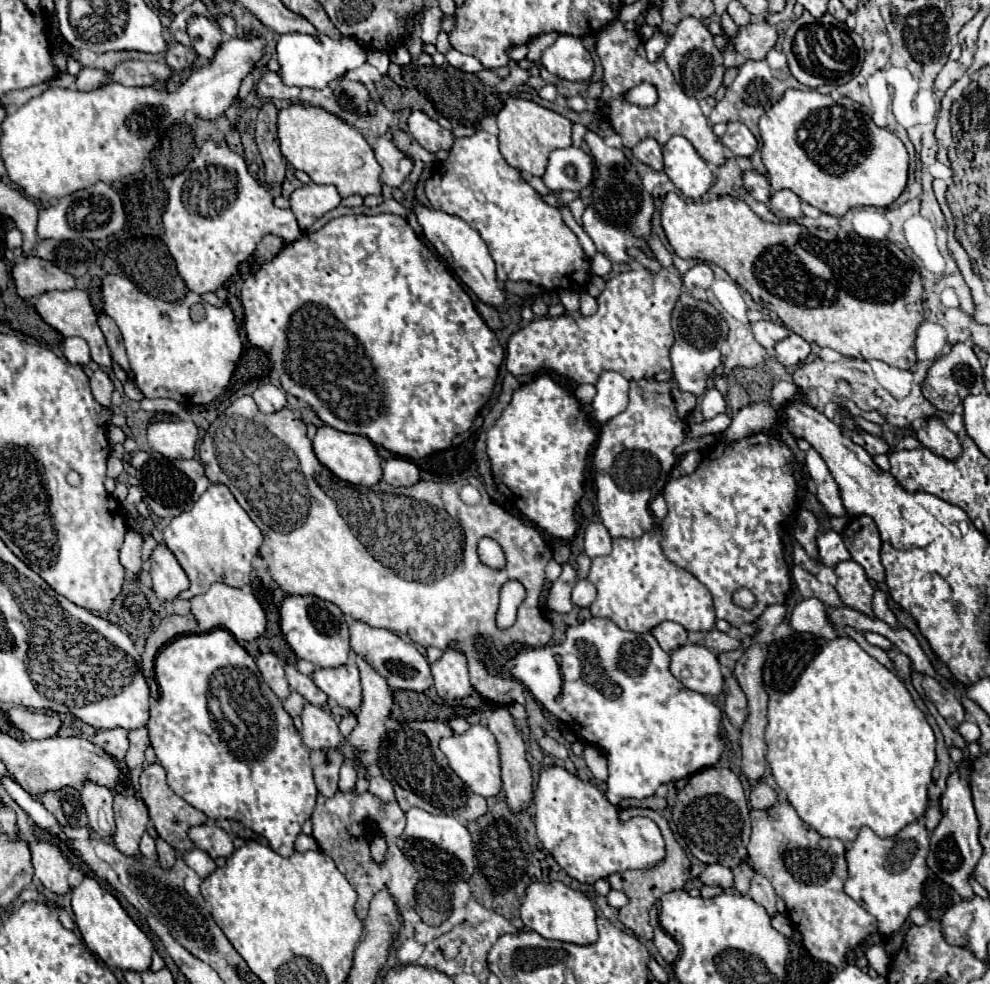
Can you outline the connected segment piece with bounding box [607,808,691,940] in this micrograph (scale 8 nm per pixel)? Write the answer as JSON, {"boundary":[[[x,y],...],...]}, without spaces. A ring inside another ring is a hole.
{"boundary":[[[625,808],[625,810],[619,812],[619,820],[621,820],[621,822],[627,822],[627,820],[633,818],[633,816],[647,816],[647,818],[655,820],[655,822],[659,824],[659,828],[661,828],[661,832],[663,832],[663,838],[665,838],[665,842],[667,842],[667,858],[665,858],[657,868],[653,868],[653,870],[615,872],[615,874],[607,876],[607,882],[611,884],[611,888],[623,892],[623,894],[629,898],[629,902],[619,910],[619,920],[621,920],[629,930],[633,930],[641,940],[651,940],[651,938],[653,938],[653,928],[651,928],[651,924],[649,924],[649,908],[651,908],[663,894],[667,894],[667,892],[671,892],[671,890],[683,890],[685,882],[689,880],[691,862],[689,862],[685,850],[677,844],[677,840],[671,838],[671,828],[669,828],[667,820],[665,820],[659,812],[649,810],[649,808]]]}

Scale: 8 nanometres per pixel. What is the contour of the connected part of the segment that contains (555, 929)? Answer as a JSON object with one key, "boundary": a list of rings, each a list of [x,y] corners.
{"boundary":[[[535,882],[527,888],[527,896],[521,904],[521,920],[527,928],[539,932],[543,938],[561,940],[571,944],[593,944],[597,940],[597,926],[595,926],[595,908],[591,900],[563,882],[549,882],[541,884]]]}

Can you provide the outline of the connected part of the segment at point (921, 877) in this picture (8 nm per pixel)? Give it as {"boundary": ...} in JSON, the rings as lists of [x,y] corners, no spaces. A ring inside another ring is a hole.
{"boundary":[[[917,822],[905,826],[893,838],[879,838],[871,828],[863,828],[857,840],[847,850],[849,878],[845,892],[879,922],[879,932],[893,936],[899,932],[909,912],[921,902],[923,882],[927,878],[927,852],[929,832]]]}

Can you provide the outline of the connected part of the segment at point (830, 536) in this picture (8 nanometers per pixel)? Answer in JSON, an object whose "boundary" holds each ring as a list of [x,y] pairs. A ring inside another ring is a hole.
{"boundary":[[[827,532],[823,536],[817,538],[817,544],[819,544],[819,558],[825,566],[835,566],[843,560],[849,560],[851,554],[847,552],[845,544],[843,544],[843,538],[839,532]]]}

